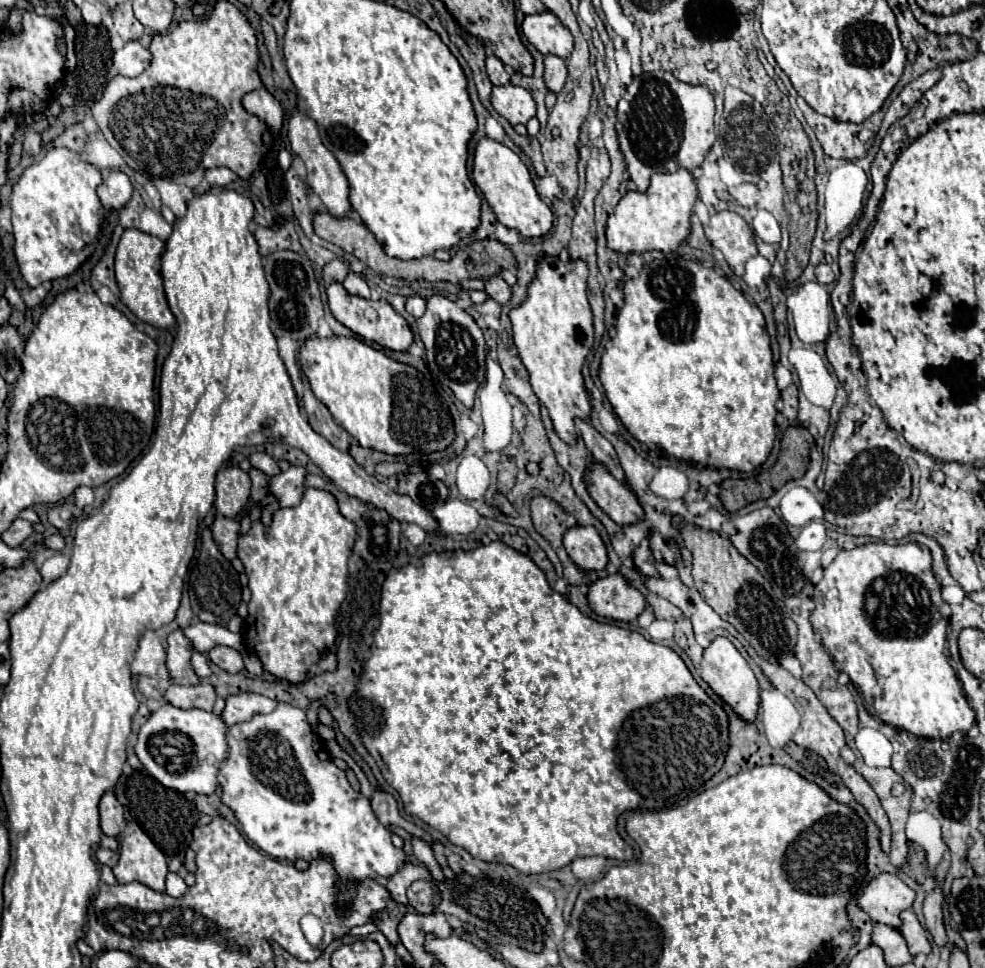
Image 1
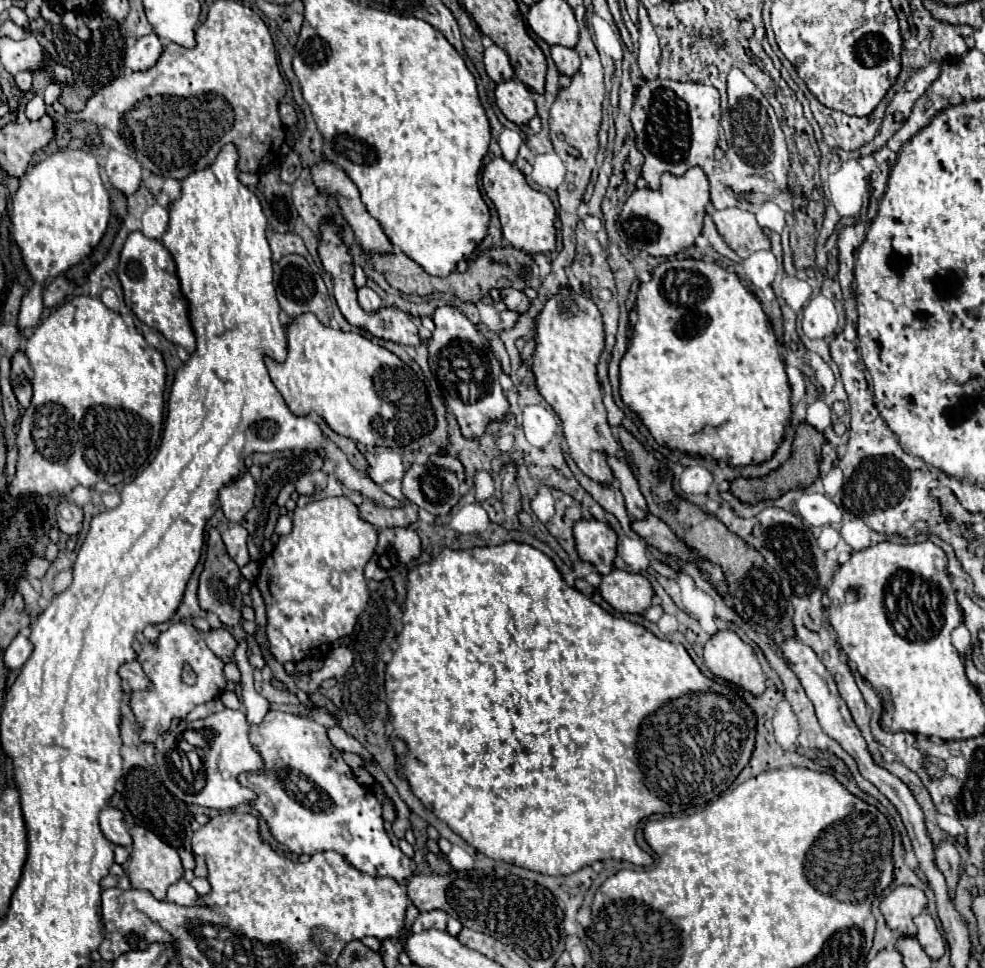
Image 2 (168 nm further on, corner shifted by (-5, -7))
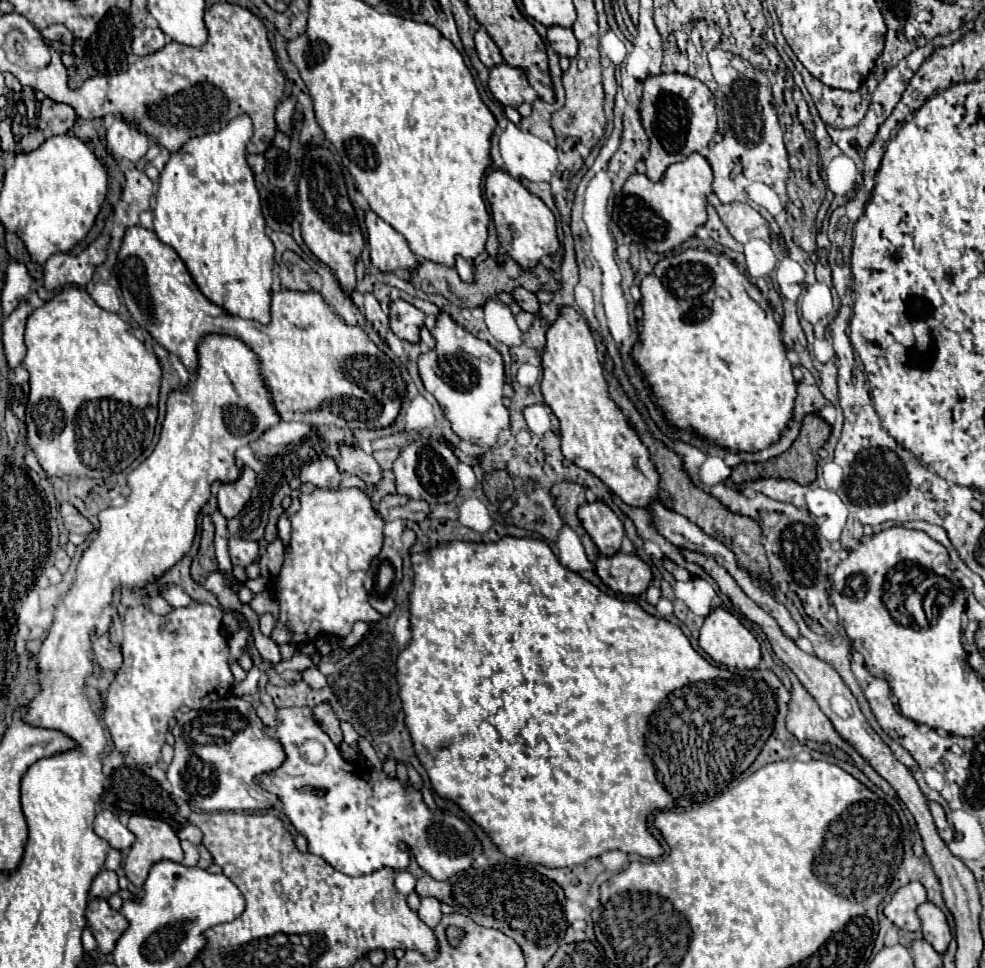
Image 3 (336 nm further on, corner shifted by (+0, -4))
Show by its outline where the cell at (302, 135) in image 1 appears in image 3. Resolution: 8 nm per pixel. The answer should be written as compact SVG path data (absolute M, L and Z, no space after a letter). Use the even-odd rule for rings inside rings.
M365 213L365 227L369 233L371 261L379 271L397 271L417 265L415 255L409 251L405 239L379 215Z

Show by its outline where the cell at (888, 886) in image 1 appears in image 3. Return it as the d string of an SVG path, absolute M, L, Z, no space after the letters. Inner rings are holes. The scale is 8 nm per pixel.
M913 881L905 887L899 887L893 899L885 905L885 917L903 931L919 931L921 923L915 915L915 909L927 901L925 889L921 883Z

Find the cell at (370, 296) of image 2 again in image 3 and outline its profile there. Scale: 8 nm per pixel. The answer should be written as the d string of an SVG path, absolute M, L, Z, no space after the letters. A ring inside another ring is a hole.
M365 293L363 315L365 315L367 321L373 325L373 329L381 335L381 339L385 339L385 333L389 331L389 321L387 321L387 315L383 313L379 301L377 301L375 295L371 295L371 293Z

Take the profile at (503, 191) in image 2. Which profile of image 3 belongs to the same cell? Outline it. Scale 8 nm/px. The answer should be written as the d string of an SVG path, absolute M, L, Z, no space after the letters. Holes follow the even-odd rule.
M495 169L485 179L485 197L491 205L493 223L499 235L499 243L507 253L525 269L531 269L543 255L553 255L559 249L559 239L555 231L555 215L549 207L525 189L517 179L513 179L505 169Z

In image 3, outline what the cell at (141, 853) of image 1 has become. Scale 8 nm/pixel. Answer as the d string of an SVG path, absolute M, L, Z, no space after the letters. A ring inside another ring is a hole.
M131 815L127 829L137 837L133 847L127 853L127 859L123 863L123 871L127 879L141 889L149 869L159 861L183 861L183 849L179 845L179 839L175 831L159 821L149 819L143 815Z

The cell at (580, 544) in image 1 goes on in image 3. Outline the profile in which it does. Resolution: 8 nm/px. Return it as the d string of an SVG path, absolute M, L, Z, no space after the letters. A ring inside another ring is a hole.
M601 501L585 503L577 509L577 519L581 521L583 529L589 533L593 543L599 549L599 555L611 557L619 551L621 539L625 537L623 523L617 515Z

